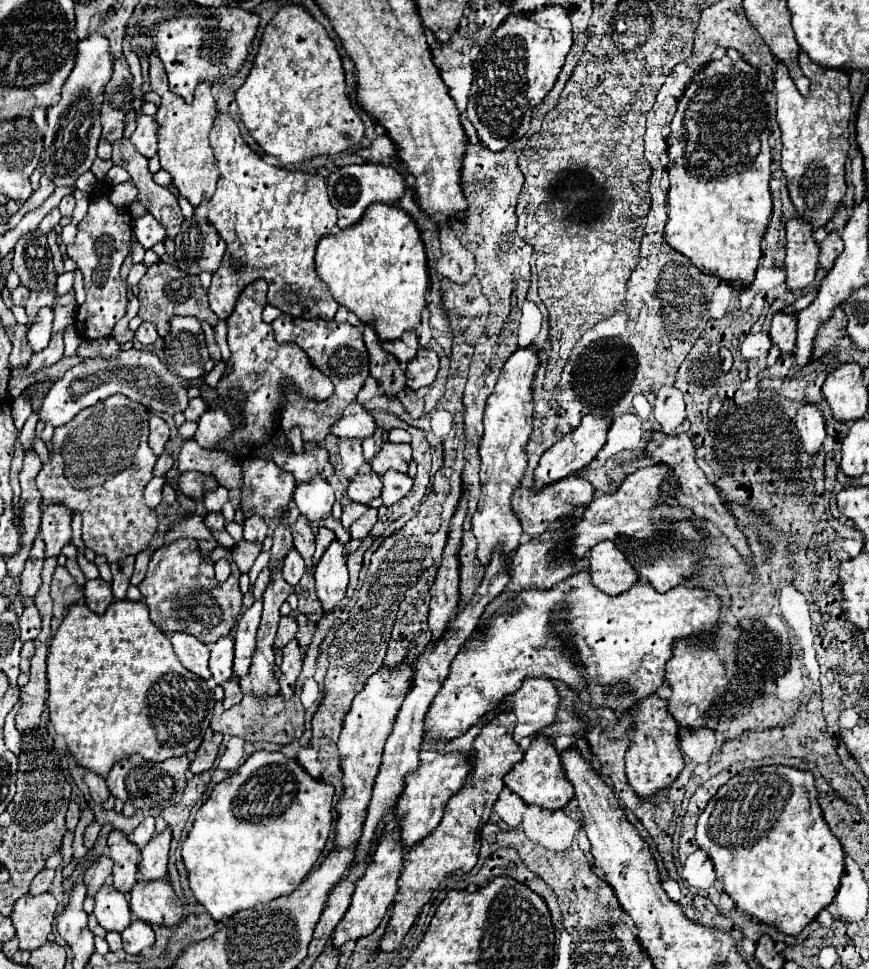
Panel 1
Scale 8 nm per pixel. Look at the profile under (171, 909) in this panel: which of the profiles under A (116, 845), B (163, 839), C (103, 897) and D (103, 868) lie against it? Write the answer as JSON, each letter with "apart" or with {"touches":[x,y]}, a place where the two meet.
{"A":{"touches":[133,886]},"B":{"touches":[152,879]},"C":{"touches":[129,906]},"D":"apart"}

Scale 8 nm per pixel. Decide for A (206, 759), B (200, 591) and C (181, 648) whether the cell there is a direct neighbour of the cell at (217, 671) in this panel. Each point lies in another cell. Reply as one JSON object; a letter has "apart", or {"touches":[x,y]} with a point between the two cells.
{"A":"apart","B":{"touches":[219,638]},"C":{"touches":[208,662]}}

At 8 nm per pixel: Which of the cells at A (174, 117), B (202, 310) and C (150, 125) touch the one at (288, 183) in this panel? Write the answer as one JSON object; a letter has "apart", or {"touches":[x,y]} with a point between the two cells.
{"A":{"touches":[215,159]},"B":{"touches":[210,307]},"C":"apart"}

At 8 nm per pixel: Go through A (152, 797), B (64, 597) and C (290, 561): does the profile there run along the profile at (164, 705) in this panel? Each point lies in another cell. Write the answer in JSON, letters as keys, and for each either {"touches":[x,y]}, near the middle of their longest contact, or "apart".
{"A":{"touches":[144,758]},"B":{"touches":[65,614]},"C":"apart"}

